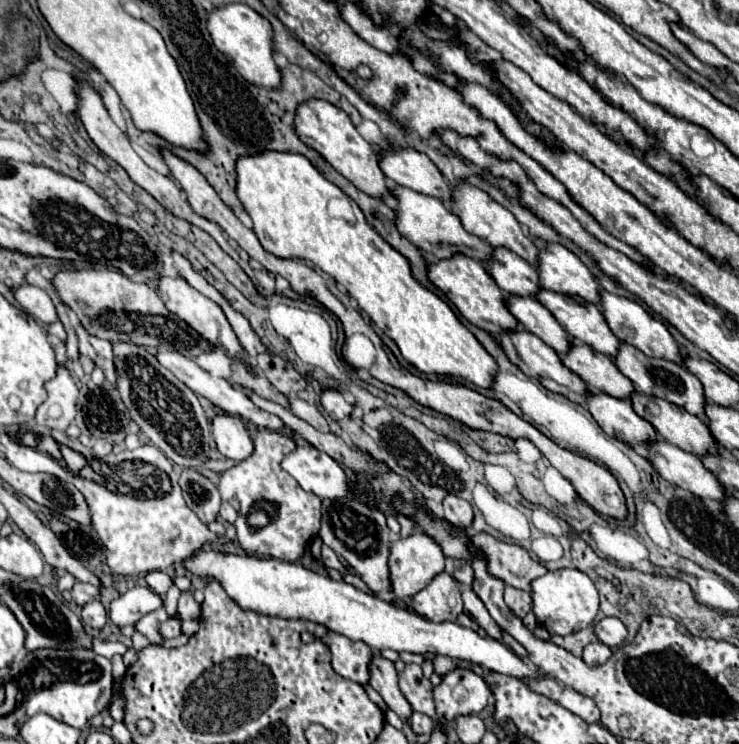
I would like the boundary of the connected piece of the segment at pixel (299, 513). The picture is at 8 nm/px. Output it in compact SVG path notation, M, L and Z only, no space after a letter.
M256 430L254 452L244 458L244 462L236 462L230 470L222 472L218 490L222 500L238 510L238 520L234 522L236 538L248 554L294 562L304 556L310 538L320 530L322 500L312 492L304 492L300 484L282 470L280 462L288 450L296 450L296 442L290 436L276 430Z

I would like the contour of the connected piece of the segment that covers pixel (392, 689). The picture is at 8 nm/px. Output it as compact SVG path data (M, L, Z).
M380 652L372 656L370 666L370 686L384 698L390 710L394 710L402 720L408 720L412 714L412 706L408 706L408 700L404 694L400 694L398 686L398 674L394 668L394 662L386 660Z

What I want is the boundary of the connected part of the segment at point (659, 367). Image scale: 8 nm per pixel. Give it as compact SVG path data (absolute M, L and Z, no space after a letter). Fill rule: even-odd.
M628 344L620 346L620 352L616 356L616 364L618 364L620 372L634 382L634 386L636 386L636 390L640 390L640 394L666 398L668 402L688 410L690 414L704 418L704 414L700 414L700 406L704 406L704 402L708 402L704 398L704 386L700 386L700 380L694 374L688 374L688 370L684 370L682 366L668 362L668 360L660 360L660 358L650 358Z

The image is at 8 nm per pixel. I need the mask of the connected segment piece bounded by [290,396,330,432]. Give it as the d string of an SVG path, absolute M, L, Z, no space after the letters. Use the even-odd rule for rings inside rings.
M290 396L290 404L292 404L292 412L294 412L298 418L306 420L312 428L316 428L316 430L320 430L320 432L328 432L328 430L330 430L326 418L324 418L312 404L308 404L306 400L300 400L300 398L296 398L296 396Z

